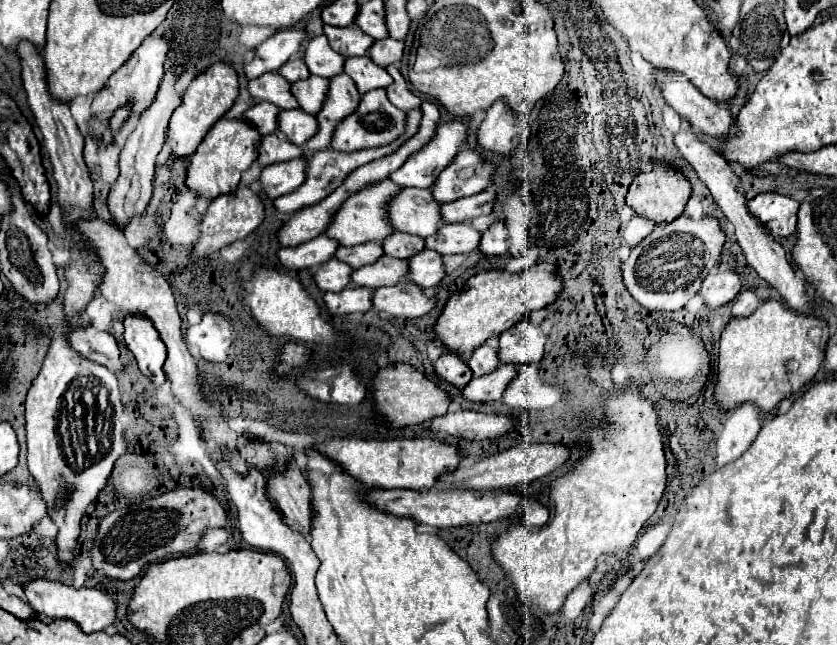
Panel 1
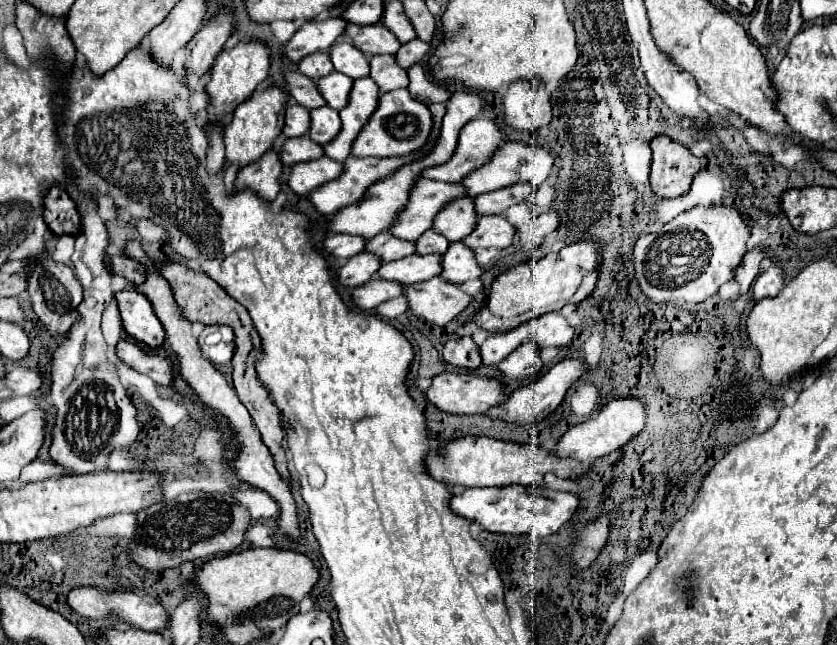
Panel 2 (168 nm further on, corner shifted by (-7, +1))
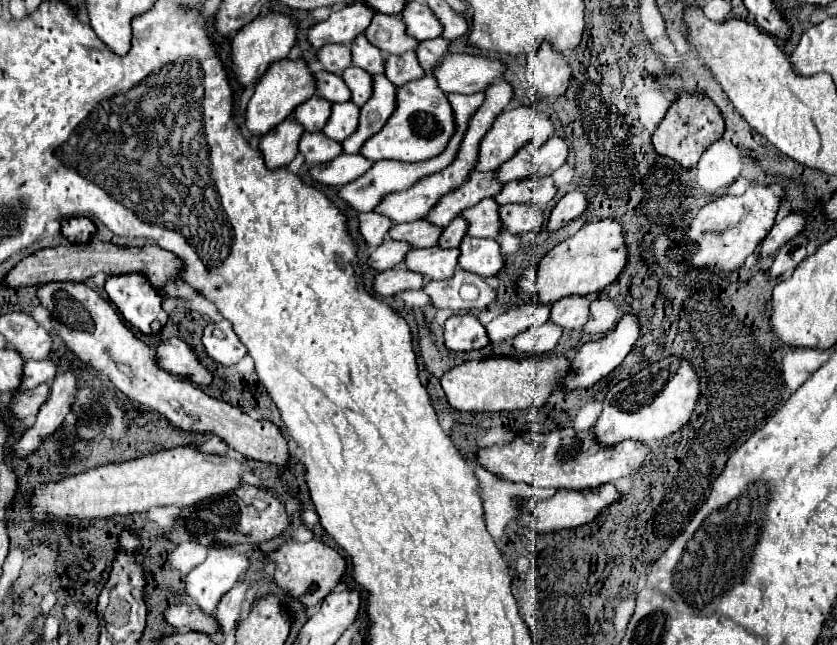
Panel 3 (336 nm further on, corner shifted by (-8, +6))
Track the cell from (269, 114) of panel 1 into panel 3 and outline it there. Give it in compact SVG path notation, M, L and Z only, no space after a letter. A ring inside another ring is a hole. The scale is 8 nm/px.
M312 96L310 100L306 100L304 104L300 104L296 110L294 110L294 120L298 124L302 124L302 128L306 132L320 132L330 116L330 102L324 100L324 98L318 98L318 96Z

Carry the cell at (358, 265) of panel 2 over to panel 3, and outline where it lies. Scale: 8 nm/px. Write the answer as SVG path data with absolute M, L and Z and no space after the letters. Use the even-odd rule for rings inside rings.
M386 238L376 250L372 250L368 254L366 266L372 270L378 270L378 272L384 272L388 268L398 266L404 260L408 250L410 250L410 246L406 242L396 242L396 240Z

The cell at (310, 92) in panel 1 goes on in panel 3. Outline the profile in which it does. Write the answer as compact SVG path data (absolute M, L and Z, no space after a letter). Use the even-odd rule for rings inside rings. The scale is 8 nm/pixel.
M350 66L340 76L344 78L344 84L348 86L348 90L352 94L350 100L354 104L362 106L372 96L372 76L366 70L360 70L356 66Z

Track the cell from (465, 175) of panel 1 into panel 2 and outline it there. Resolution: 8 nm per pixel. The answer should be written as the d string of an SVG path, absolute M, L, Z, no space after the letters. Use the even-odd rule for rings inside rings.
M503 143L487 165L475 169L461 183L467 187L467 191L471 191L471 197L477 197L477 195L489 193L489 191L497 191L497 189L503 189L503 187L509 187L515 183L525 183L525 181L539 185L549 177L551 169L553 169L553 161L555 161L553 155L541 147L529 147L529 145L521 145L521 143Z

